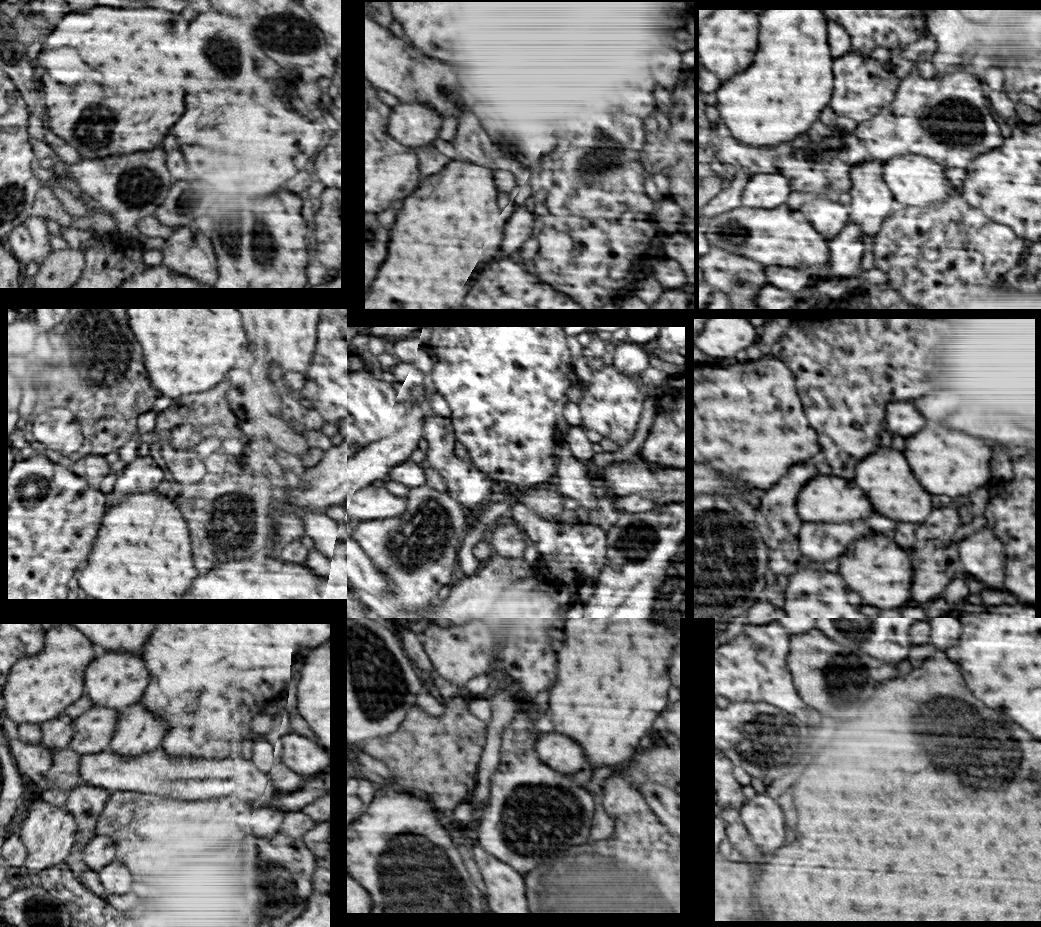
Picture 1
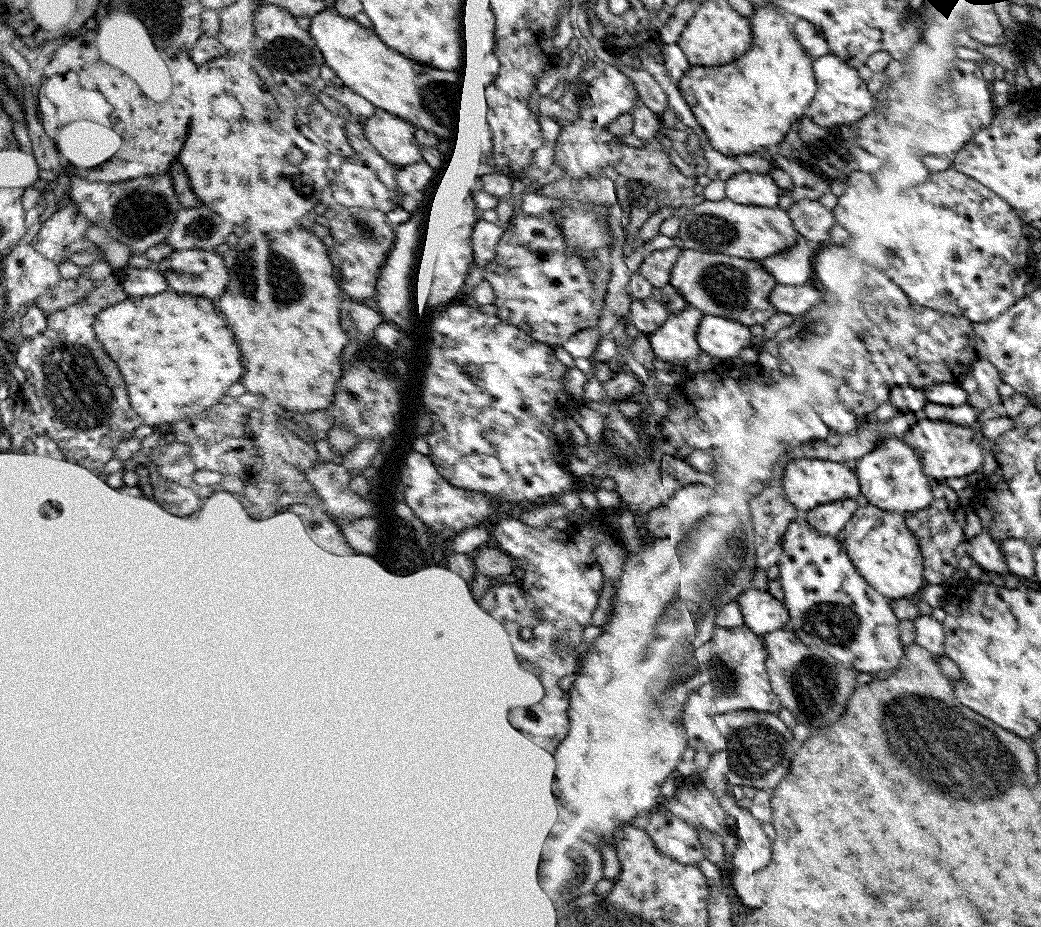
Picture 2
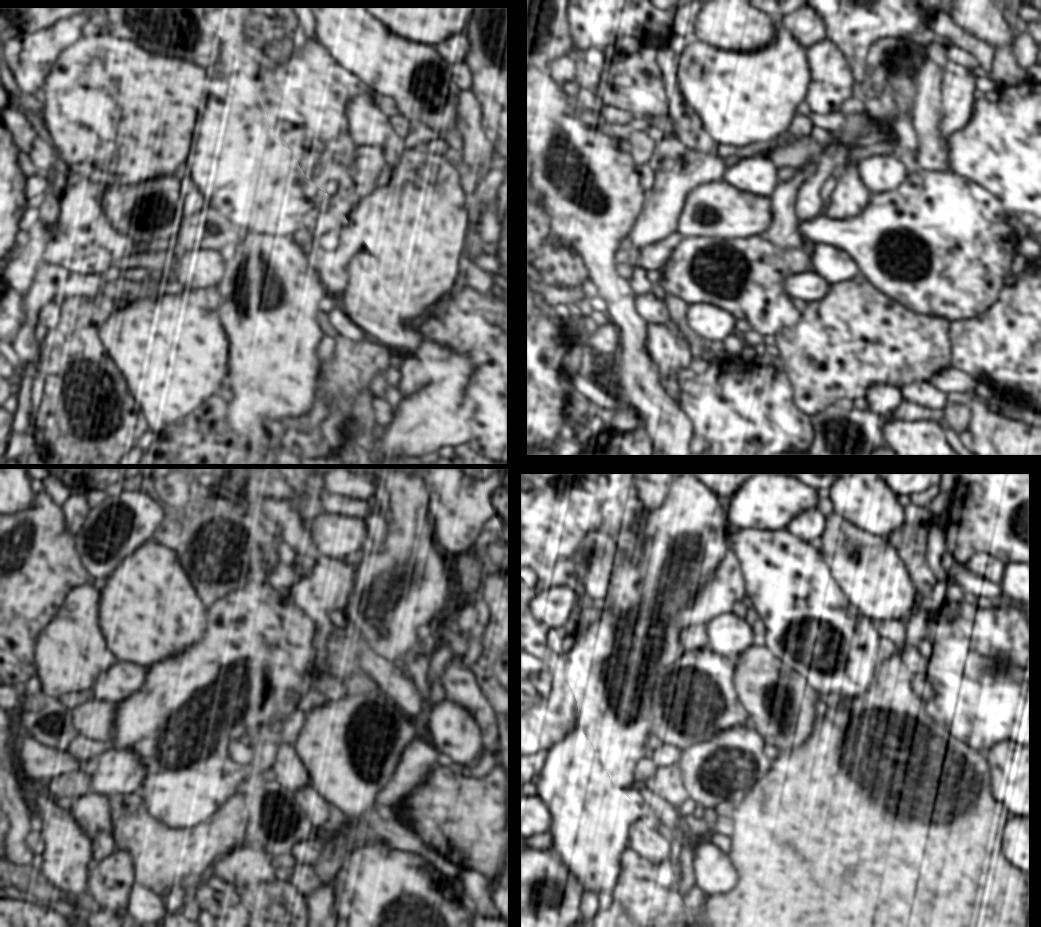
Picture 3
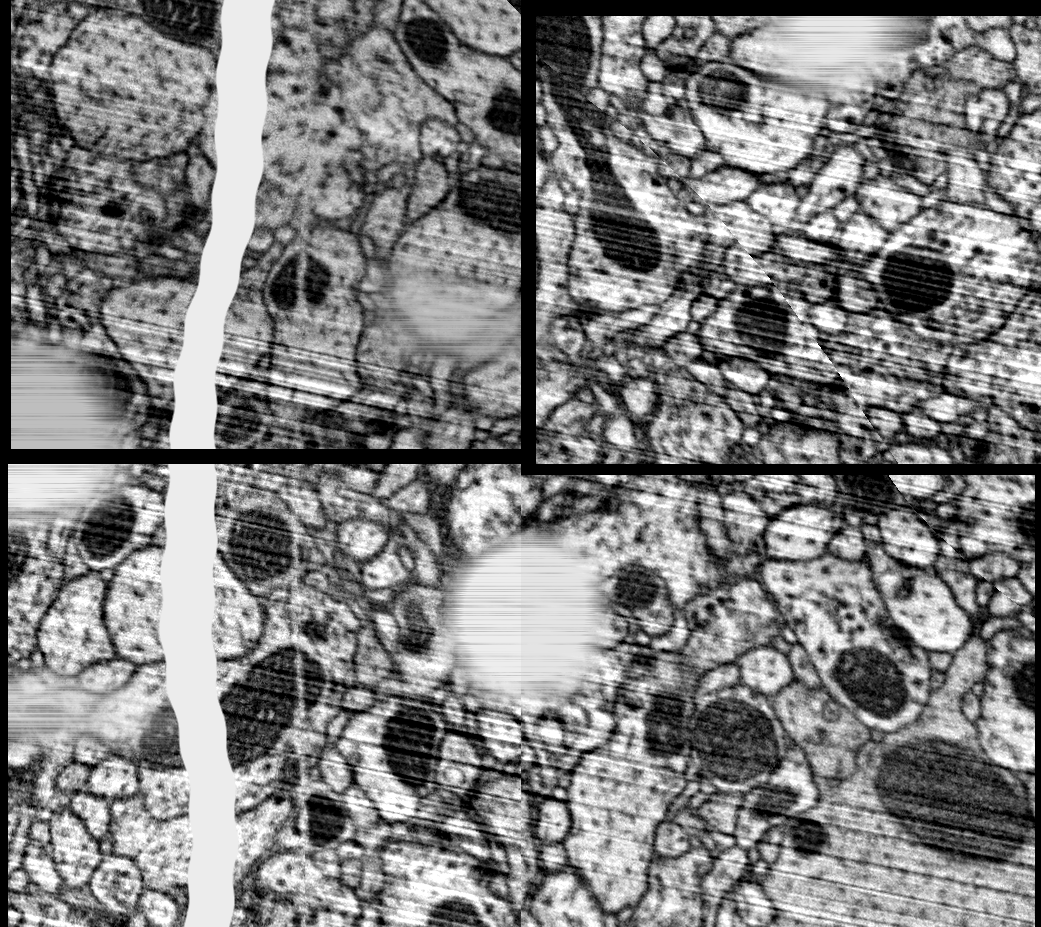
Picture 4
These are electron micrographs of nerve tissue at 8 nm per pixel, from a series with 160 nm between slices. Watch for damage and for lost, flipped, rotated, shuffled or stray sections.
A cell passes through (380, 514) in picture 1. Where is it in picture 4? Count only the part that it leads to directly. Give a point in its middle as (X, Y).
(361, 539)

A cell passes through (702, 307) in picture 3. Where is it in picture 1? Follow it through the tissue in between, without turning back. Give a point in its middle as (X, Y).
(727, 334)

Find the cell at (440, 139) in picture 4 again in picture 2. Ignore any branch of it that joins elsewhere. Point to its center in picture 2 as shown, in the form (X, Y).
(395, 137)

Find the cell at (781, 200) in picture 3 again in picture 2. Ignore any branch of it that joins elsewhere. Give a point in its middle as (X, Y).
(797, 269)

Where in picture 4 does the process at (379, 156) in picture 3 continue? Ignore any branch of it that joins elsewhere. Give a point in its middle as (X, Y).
(433, 185)

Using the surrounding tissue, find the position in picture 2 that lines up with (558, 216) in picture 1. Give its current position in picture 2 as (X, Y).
(524, 256)

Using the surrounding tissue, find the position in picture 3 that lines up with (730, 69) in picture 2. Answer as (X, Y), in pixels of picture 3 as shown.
(738, 56)

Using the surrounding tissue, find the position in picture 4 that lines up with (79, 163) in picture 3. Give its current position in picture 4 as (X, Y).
(88, 139)

